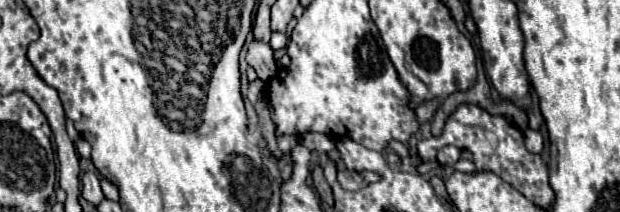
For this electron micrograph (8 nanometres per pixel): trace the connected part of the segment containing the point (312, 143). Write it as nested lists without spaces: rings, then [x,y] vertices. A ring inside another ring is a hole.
[[[318,132],[306,134],[306,136],[302,138],[302,144],[304,144],[308,150],[318,152],[318,154],[324,154],[324,152],[330,152],[330,150],[336,148],[336,144],[334,144],[334,140],[332,140],[330,136],[318,134]]]

